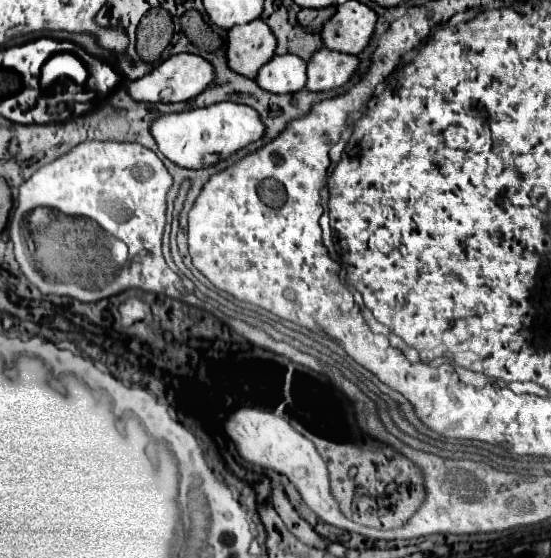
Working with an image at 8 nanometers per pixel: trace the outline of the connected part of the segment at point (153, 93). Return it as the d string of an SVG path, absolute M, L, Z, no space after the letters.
M180 53L180 55L172 55L166 61L162 61L152 73L144 75L142 79L130 81L128 93L136 101L180 103L180 101L190 101L198 97L200 93L204 93L214 83L214 79L216 79L214 67L206 59L202 59L200 55L192 55L192 53Z

